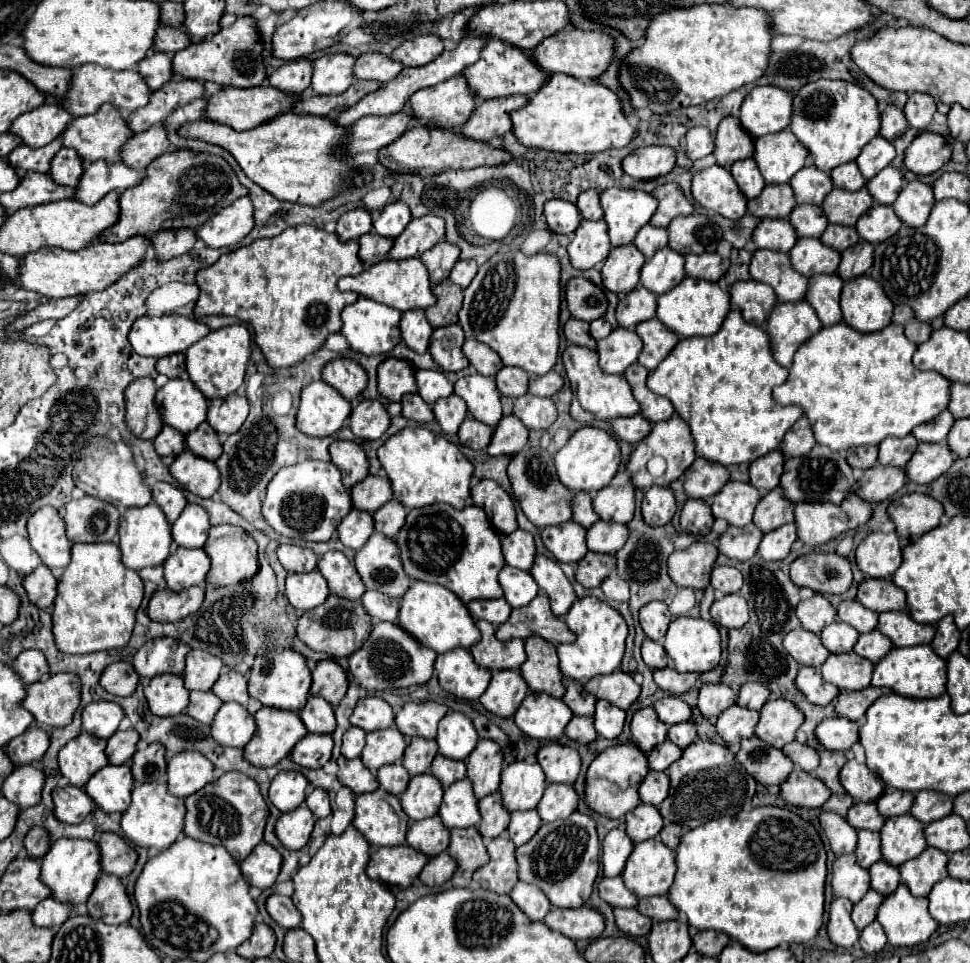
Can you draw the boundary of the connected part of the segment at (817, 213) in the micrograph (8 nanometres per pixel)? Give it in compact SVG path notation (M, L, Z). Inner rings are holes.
M797 205L789 217L799 237L821 237L829 221L819 205Z

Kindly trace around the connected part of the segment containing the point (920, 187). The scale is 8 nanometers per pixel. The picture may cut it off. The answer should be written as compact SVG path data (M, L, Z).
M911 181L905 183L903 191L899 193L899 199L893 203L893 209L903 223L911 227L921 227L927 223L933 205L933 185L927 185L923 181Z

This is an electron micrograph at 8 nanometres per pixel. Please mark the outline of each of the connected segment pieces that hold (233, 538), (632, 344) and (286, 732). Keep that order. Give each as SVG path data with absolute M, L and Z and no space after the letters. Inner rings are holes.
M237 525L211 527L203 549L211 557L211 571L207 575L211 585L235 585L253 577L259 569L257 543Z
M615 329L609 337L597 341L599 365L605 373L623 373L629 365L633 365L643 349L643 341L635 331Z
M261 707L255 719L257 731L245 747L245 757L255 767L277 765L307 735L307 727L293 711Z

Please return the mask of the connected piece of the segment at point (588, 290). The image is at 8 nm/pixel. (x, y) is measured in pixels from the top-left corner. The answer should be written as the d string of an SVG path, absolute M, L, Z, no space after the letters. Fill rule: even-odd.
M577 277L567 283L567 307L575 319L583 321L595 321L607 313L609 301L605 297L605 291L591 283L589 279Z

